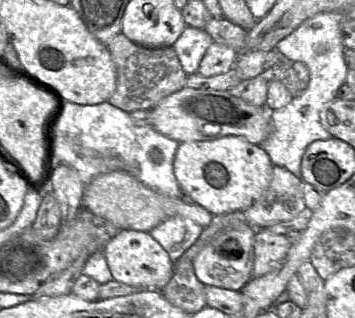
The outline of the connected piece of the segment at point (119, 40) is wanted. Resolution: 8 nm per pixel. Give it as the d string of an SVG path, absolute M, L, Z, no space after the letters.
M122 33L113 37L106 46L116 67L116 88L108 100L113 106L128 113L152 109L161 100L185 87L187 74L172 46L157 49L143 47Z

